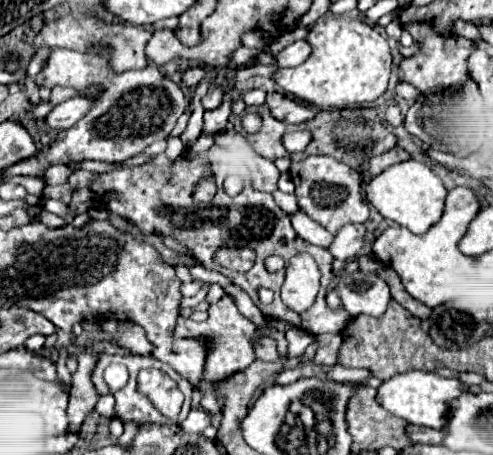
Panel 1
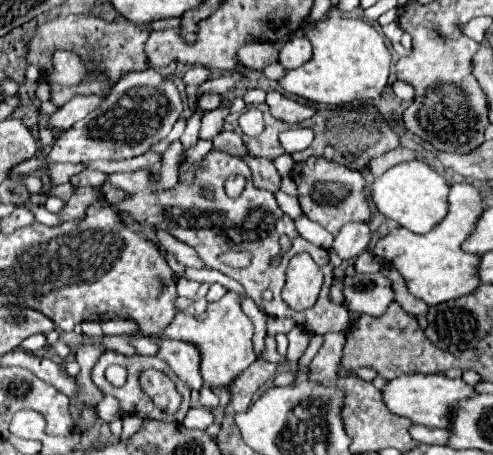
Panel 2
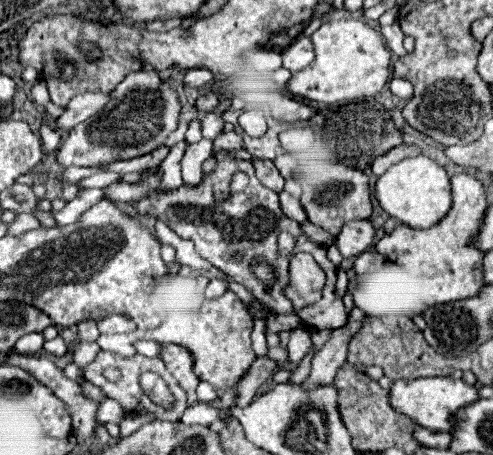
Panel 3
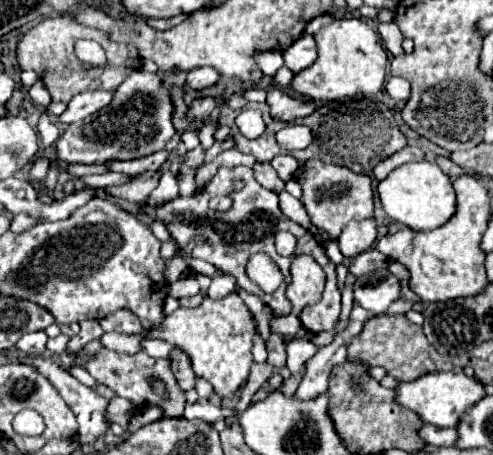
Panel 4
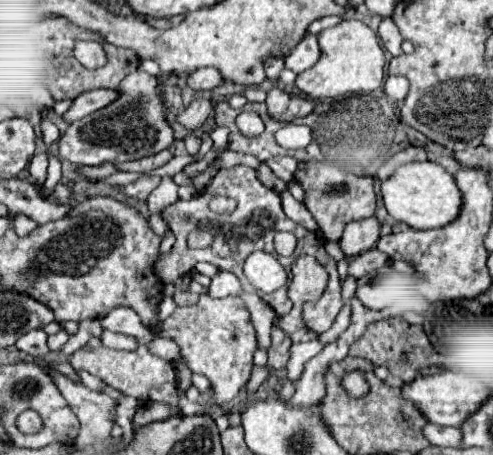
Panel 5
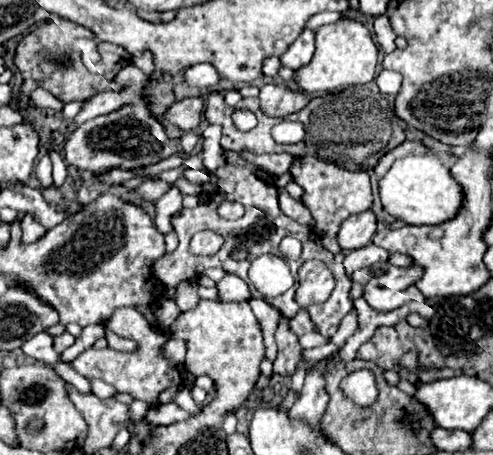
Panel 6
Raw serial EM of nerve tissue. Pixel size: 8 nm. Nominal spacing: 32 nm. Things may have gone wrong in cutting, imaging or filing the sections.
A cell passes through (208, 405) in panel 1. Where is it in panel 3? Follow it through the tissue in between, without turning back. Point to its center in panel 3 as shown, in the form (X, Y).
(207, 394)

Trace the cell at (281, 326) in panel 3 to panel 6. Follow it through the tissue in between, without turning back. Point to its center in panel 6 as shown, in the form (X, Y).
(301, 325)

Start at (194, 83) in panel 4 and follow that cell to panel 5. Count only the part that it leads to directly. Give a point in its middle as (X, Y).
(202, 79)

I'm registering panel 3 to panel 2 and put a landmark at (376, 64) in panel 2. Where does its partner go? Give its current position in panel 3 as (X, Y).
(377, 65)

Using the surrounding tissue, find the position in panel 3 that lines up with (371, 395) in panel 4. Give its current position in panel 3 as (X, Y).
(373, 393)

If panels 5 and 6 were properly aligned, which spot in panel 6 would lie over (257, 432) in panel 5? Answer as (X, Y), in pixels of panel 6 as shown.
(263, 436)

